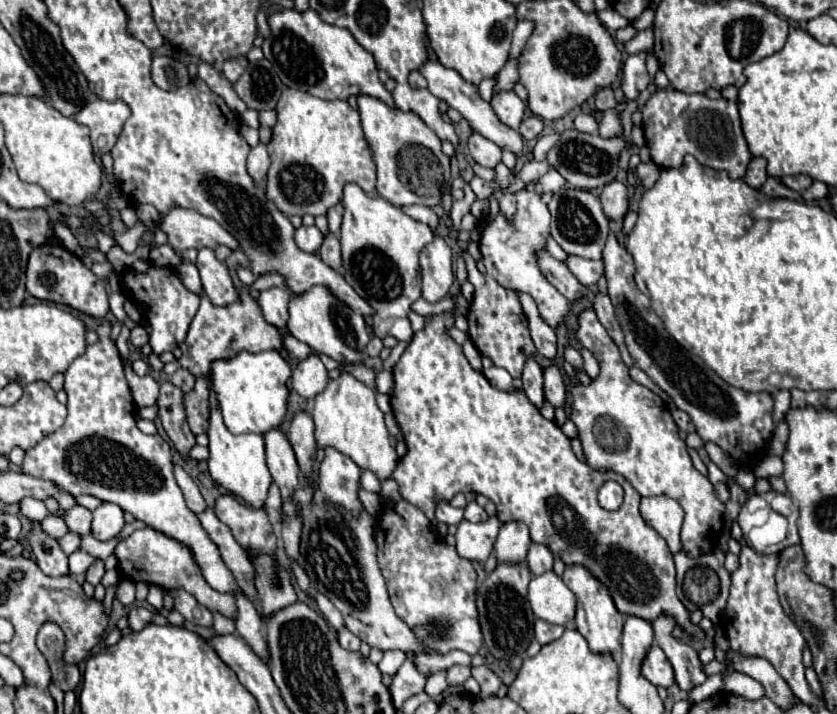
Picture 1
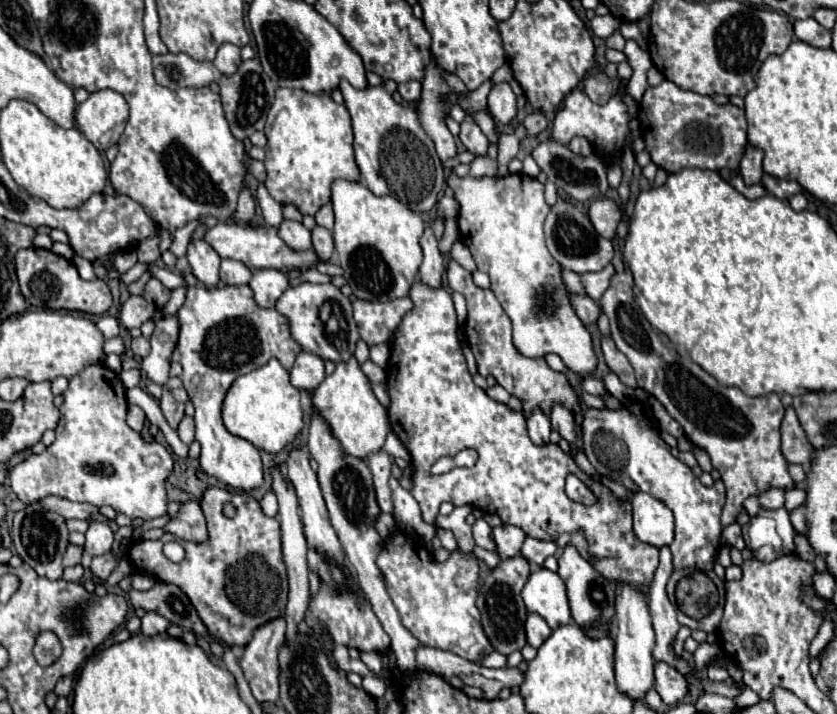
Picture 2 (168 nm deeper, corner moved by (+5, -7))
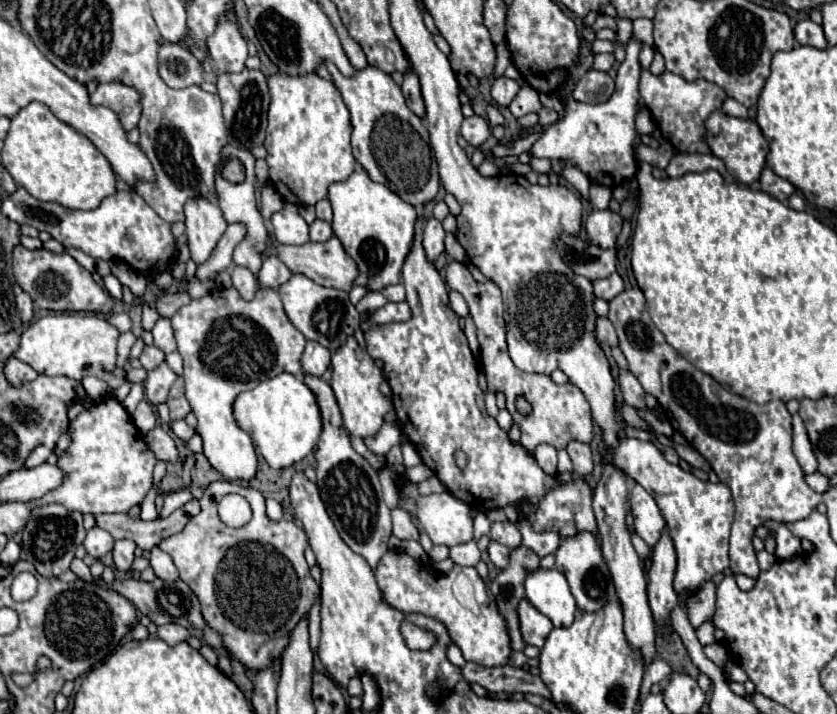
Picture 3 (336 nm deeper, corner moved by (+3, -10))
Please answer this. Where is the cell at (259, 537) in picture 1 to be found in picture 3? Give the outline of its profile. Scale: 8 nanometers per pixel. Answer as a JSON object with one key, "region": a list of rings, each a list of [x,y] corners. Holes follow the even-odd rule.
{"region":[[[218,480],[204,490],[200,498],[200,514],[188,522],[184,532],[166,538],[160,548],[172,556],[180,580],[184,580],[198,596],[206,624],[222,636],[226,650],[244,666],[262,670],[272,662],[272,656],[282,654],[292,628],[304,614],[308,614],[320,590],[304,560],[306,542],[304,530],[294,522],[272,522],[266,516],[266,506],[258,490]],[[232,492],[244,496],[252,504],[252,520],[242,528],[228,528],[220,522],[216,512],[218,500]],[[218,582],[236,582],[236,602],[232,610],[222,610]]]}

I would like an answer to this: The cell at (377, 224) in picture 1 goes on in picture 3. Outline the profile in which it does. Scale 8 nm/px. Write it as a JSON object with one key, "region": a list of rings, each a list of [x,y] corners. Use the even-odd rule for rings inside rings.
{"region":[[[356,168],[344,182],[334,182],[328,188],[328,200],[334,210],[332,230],[342,242],[346,254],[356,262],[358,272],[368,276],[368,290],[382,290],[390,284],[400,284],[402,266],[414,244],[416,208],[400,200],[384,184],[376,184],[362,168]]]}

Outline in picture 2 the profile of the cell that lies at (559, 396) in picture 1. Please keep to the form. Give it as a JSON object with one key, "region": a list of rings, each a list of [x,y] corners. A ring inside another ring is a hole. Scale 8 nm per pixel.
{"region":[[[556,405],[552,409],[550,423],[552,423],[552,429],[560,433],[562,439],[566,439],[570,445],[574,445],[574,441],[576,441],[576,429],[574,429],[574,417],[570,415],[570,411],[566,411],[564,407]]]}

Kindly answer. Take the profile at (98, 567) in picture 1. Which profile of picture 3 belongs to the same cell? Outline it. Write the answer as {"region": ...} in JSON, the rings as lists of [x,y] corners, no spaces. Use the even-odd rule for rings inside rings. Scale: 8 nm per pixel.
{"region":[[[118,540],[114,544],[112,550],[112,560],[114,560],[114,568],[120,572],[128,572],[132,560],[134,560],[134,548],[136,544],[132,544],[132,540]]]}

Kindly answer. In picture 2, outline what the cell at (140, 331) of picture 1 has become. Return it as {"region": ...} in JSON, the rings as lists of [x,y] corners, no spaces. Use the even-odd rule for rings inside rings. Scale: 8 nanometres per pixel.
{"region":[[[136,337],[132,339],[132,345],[130,345],[132,353],[134,355],[140,355],[140,357],[146,357],[150,353],[150,341],[144,339],[144,337]]]}

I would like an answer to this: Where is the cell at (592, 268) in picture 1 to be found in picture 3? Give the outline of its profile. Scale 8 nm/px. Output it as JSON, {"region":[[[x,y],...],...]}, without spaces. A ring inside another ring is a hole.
{"region":[[[614,272],[612,276],[608,276],[604,280],[594,280],[592,284],[594,284],[594,294],[604,300],[612,300],[614,296],[618,296],[624,290],[624,282],[618,272]]]}

